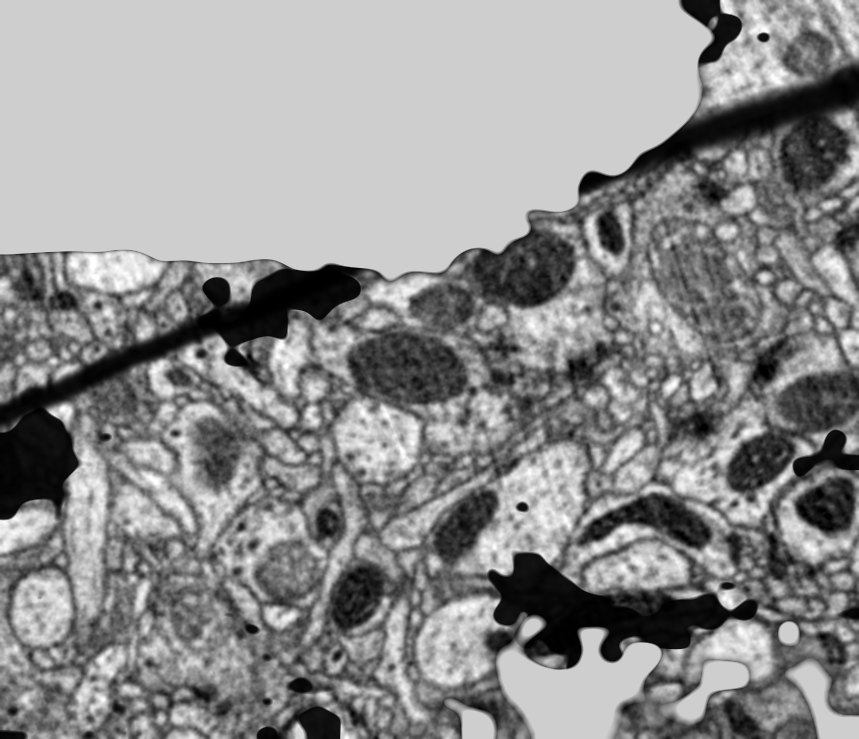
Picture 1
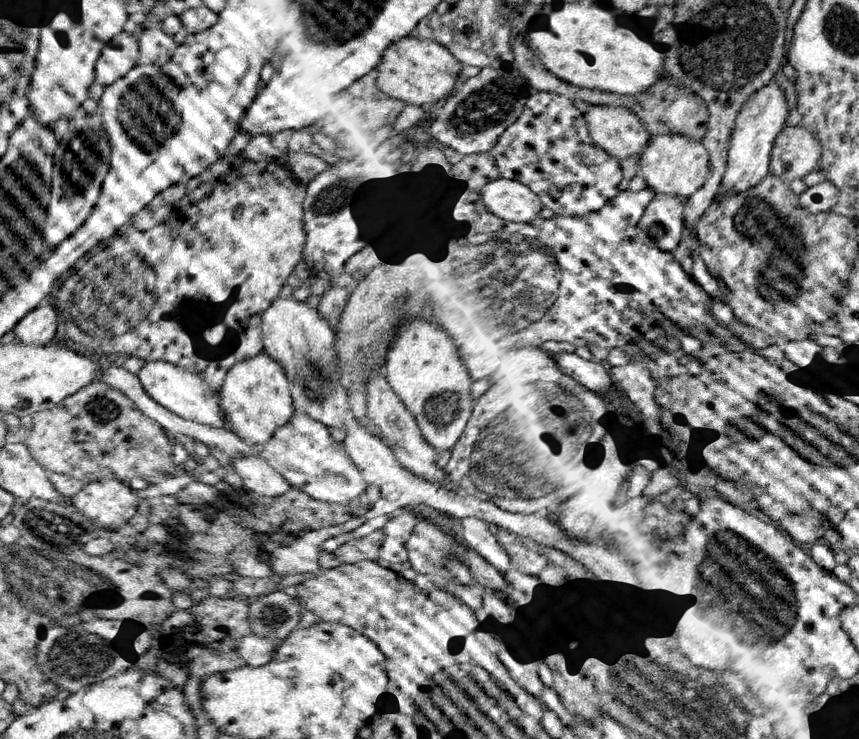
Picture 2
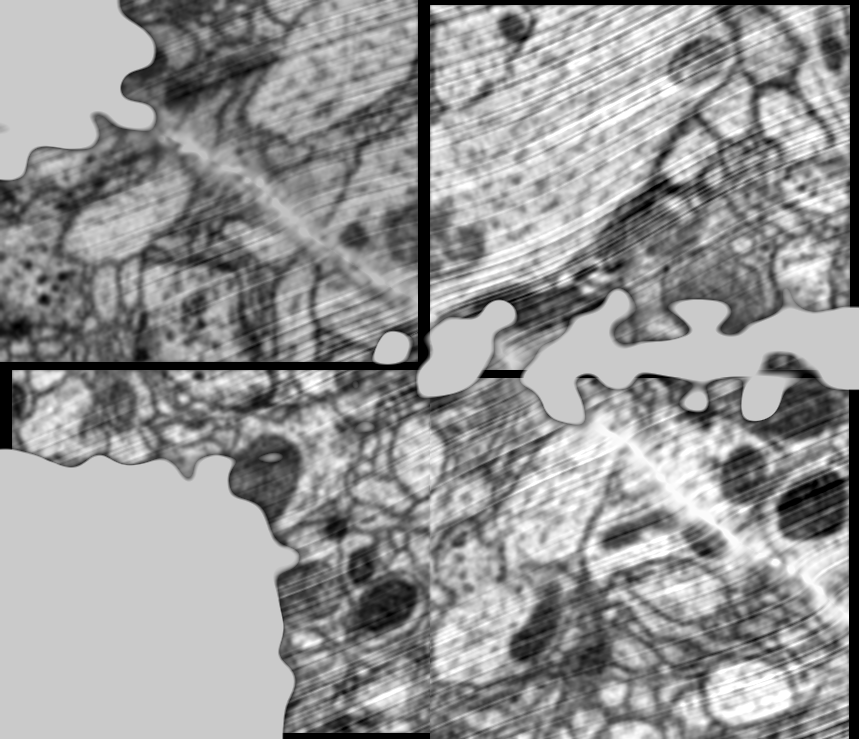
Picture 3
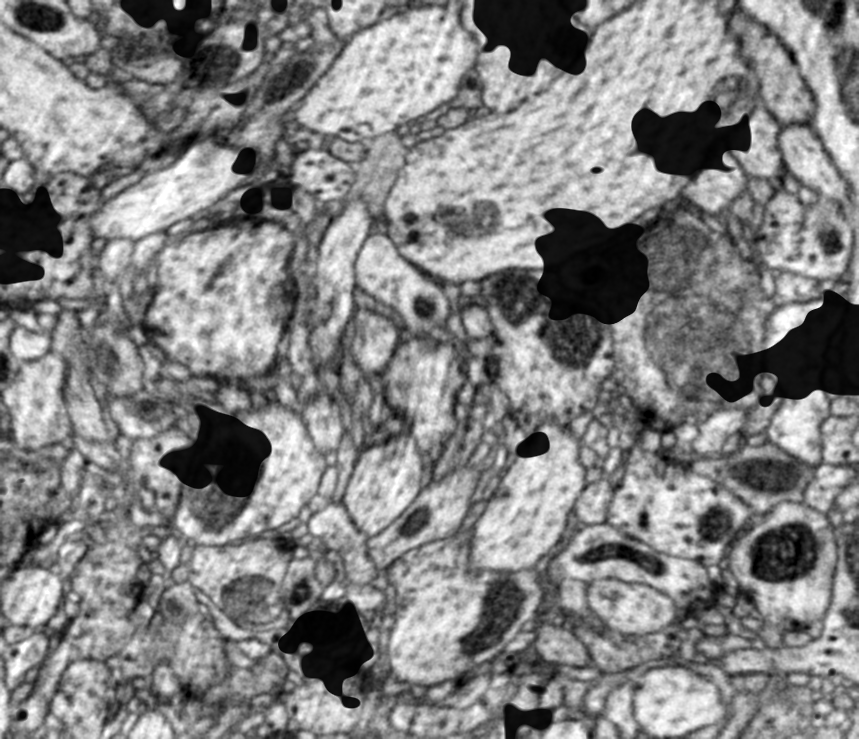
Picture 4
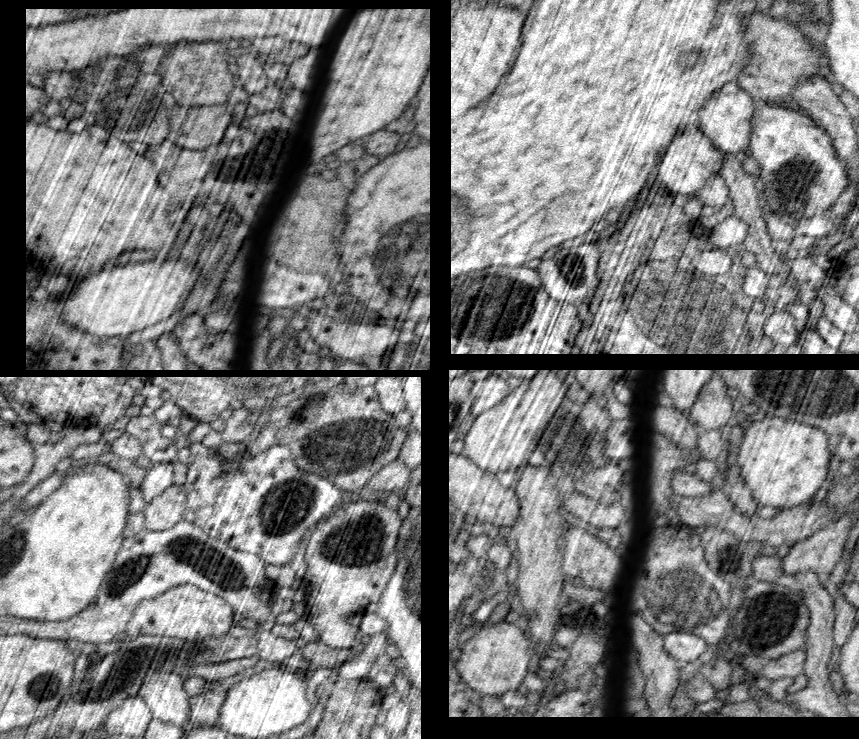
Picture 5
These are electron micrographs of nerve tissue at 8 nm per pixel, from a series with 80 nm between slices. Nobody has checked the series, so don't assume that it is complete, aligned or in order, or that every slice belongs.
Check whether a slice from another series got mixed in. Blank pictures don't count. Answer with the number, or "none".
2

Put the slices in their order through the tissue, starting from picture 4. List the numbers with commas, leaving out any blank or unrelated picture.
4, 3, 5, 1

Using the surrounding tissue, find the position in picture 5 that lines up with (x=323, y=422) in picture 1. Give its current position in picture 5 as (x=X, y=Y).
(x=721, y=448)

